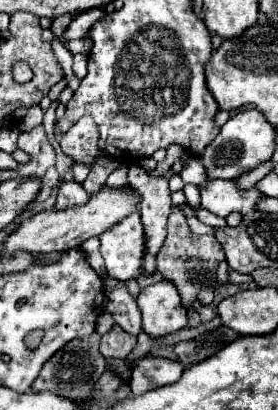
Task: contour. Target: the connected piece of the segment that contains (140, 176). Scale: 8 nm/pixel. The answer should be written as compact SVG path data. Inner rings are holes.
M130 165L128 183L134 185L142 195L140 217L144 225L144 237L146 237L146 257L142 257L144 259L142 271L148 275L154 275L156 255L164 243L166 221L168 221L168 215L172 213L168 181L164 177L150 177L142 167Z

